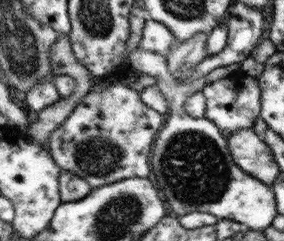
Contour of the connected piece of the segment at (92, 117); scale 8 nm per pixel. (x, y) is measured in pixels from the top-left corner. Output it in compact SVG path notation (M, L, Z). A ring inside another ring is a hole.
M121 82L102 92L89 92L65 122L51 132L46 147L62 170L80 176L91 188L133 177L149 178L147 148L164 127L165 116L143 103L139 92Z

